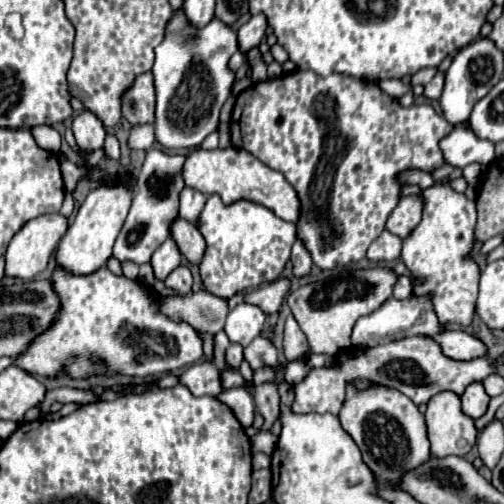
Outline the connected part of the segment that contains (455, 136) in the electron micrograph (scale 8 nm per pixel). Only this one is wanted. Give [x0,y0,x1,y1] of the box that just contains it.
[439,123,495,167]

